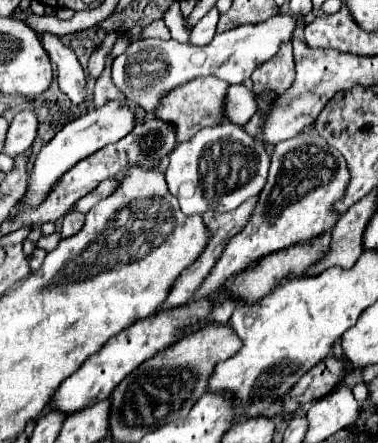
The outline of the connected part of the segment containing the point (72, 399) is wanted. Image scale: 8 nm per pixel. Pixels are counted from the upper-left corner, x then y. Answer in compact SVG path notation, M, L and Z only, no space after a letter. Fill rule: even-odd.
M208 302L184 304L184 306L178 306L174 310L166 310L166 312L158 312L156 316L148 316L148 318L132 324L128 330L122 330L106 346L102 346L98 354L92 354L90 358L86 358L84 366L80 366L76 370L76 374L68 376L58 386L58 390L54 392L54 398L50 400L52 408L70 416L74 412L80 412L80 410L100 402L100 400L110 398L112 390L132 370L136 370L140 366L140 362L156 356L160 350L164 350L166 346L170 346L172 342L176 342L180 338L180 334L176 334L176 326L188 326L188 322L200 322L200 318L204 318L204 314L208 310L210 310Z

